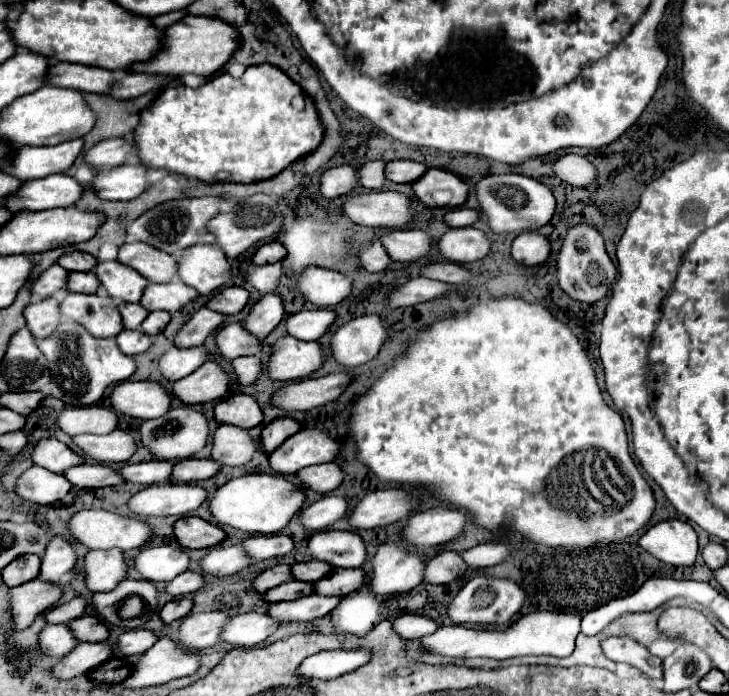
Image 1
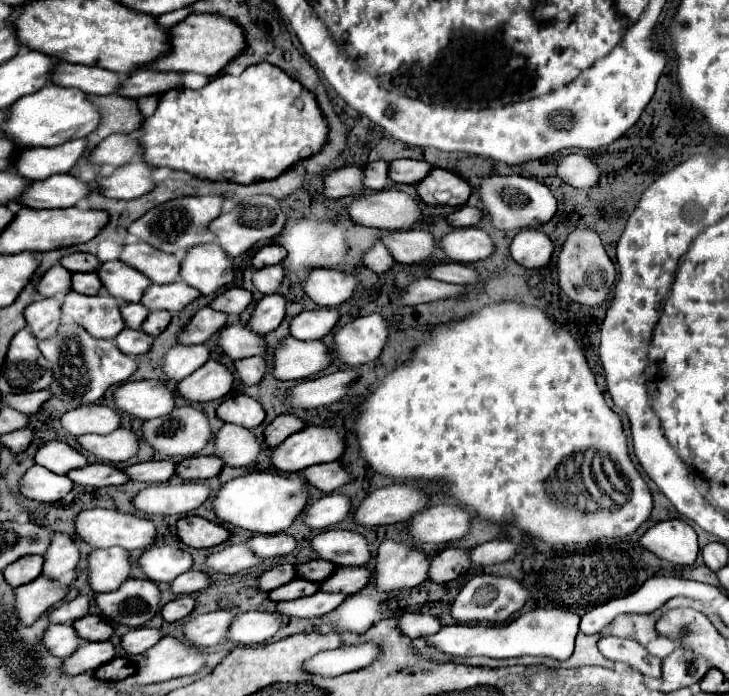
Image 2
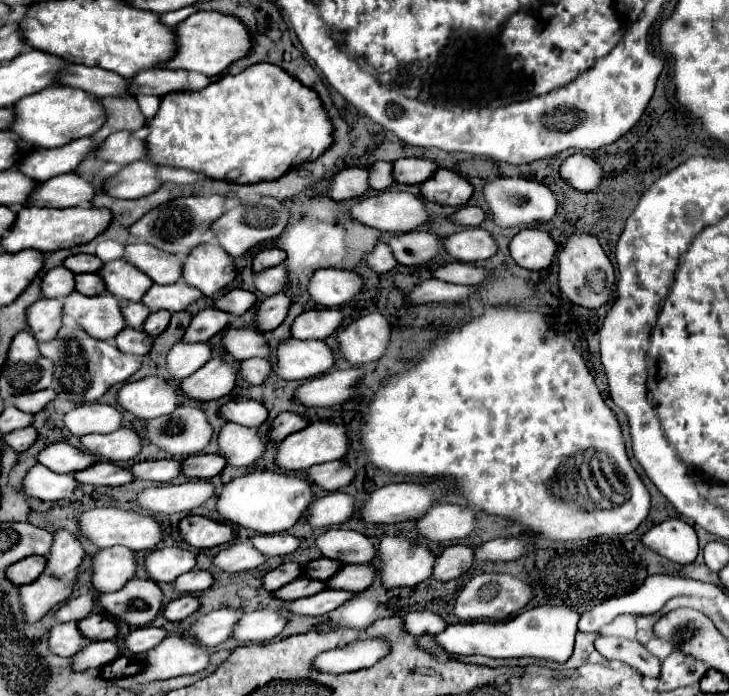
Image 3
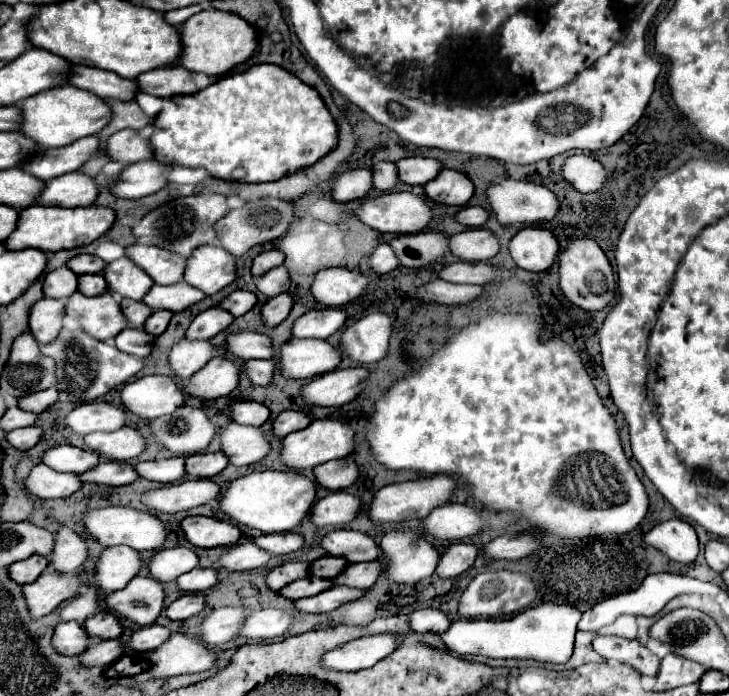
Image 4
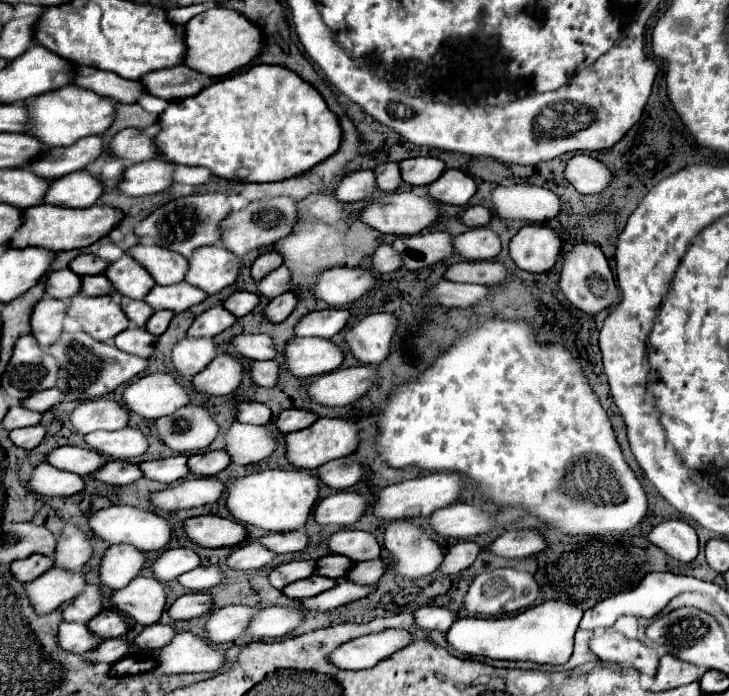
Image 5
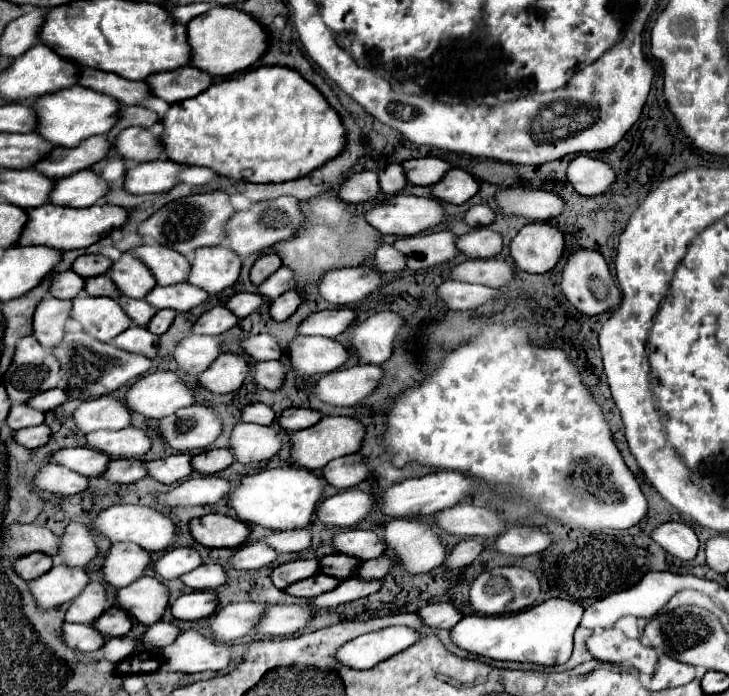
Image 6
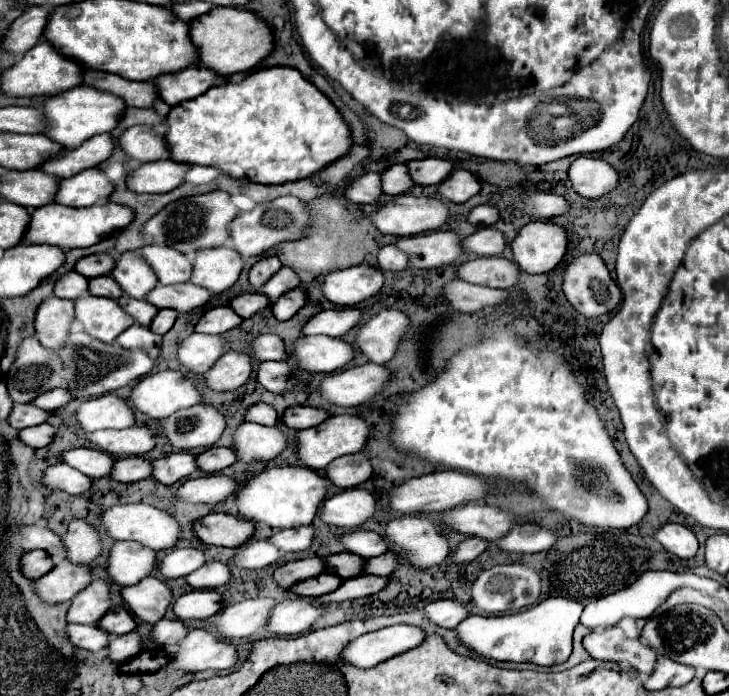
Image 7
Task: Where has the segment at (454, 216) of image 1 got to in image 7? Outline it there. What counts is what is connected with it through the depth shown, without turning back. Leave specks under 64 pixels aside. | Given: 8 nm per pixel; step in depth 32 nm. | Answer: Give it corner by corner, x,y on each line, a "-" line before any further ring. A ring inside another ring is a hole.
476,206
476,208
472,208
470,210
470,214
468,214
468,218
466,218
470,224
474,224
474,226
492,226
496,220
498,220
498,210
496,208
492,208
492,206

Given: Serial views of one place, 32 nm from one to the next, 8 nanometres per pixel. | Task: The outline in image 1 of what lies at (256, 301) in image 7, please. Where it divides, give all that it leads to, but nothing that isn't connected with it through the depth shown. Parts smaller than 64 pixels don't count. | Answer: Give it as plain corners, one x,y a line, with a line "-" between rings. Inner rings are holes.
230,286
212,296
204,306
220,314
238,314
248,302
248,292
240,286

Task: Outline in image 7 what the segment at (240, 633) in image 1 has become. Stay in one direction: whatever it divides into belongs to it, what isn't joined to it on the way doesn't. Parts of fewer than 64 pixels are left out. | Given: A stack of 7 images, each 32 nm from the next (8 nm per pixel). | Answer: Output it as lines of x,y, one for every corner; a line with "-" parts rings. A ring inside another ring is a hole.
286,600
272,608
272,614
268,618
268,624
264,632
272,636
294,636
306,632
322,614
326,608
320,608
312,600

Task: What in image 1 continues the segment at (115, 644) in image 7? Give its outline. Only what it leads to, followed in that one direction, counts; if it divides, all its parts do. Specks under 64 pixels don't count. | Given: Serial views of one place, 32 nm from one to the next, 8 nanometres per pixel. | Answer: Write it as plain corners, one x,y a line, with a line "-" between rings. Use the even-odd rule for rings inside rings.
80,642
72,652
68,652
68,656
62,656
52,666
52,674
60,680
68,680
78,674
88,674
92,668
106,662
110,654
112,654
110,646
104,642
98,642
98,644

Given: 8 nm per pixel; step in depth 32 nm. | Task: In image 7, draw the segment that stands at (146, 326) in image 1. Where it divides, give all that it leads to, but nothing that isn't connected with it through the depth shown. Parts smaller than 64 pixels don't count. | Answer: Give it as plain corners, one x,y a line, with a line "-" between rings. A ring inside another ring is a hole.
158,310
158,314
154,316
154,320
150,324
150,330
156,334
166,334
174,326
176,316
178,316
176,310

